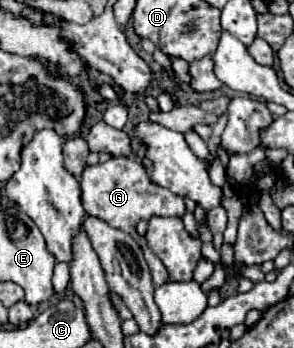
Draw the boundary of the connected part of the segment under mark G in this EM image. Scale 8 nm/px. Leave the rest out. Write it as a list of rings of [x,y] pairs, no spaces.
[[[111,157],[107,163],[97,163],[97,165],[85,167],[85,171],[81,175],[81,201],[83,201],[83,209],[87,211],[87,215],[95,215],[95,217],[107,221],[111,227],[129,233],[139,243],[139,247],[143,249],[145,261],[149,265],[151,277],[153,277],[153,285],[155,287],[163,285],[167,279],[167,269],[161,265],[159,257],[147,247],[145,237],[139,237],[135,233],[135,225],[139,219],[149,219],[153,215],[183,217],[183,213],[185,213],[183,197],[151,183],[145,167],[139,161],[135,161],[133,157]]]

